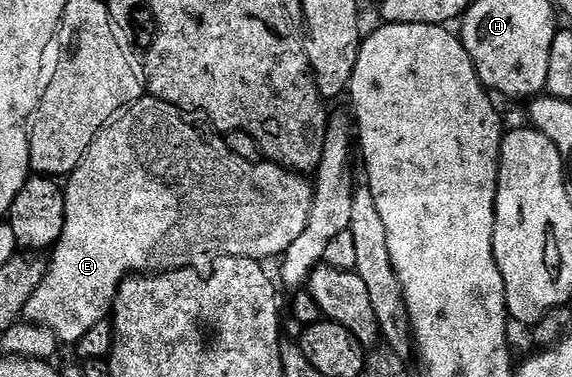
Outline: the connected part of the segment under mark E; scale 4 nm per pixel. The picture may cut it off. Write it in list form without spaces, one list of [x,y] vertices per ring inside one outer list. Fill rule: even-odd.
[[[148,95],[142,96],[140,101],[133,102],[127,109],[122,109],[113,120],[109,121],[103,128],[95,135],[95,139],[91,139],[91,147],[87,147],[87,151],[83,155],[83,159],[79,163],[79,167],[75,167],[73,172],[68,174],[67,180],[64,182],[63,190],[66,203],[66,222],[63,223],[63,231],[57,244],[51,249],[51,255],[48,258],[45,267],[45,278],[39,283],[39,287],[35,287],[35,291],[31,295],[31,299],[27,299],[25,304],[25,312],[23,314],[24,320],[32,323],[32,325],[42,325],[47,327],[54,335],[57,336],[58,342],[69,344],[69,347],[76,346],[79,339],[83,339],[83,335],[87,335],[87,331],[91,331],[91,327],[95,327],[95,323],[106,320],[110,316],[113,301],[117,297],[118,287],[125,282],[126,277],[134,275],[156,275],[159,273],[173,273],[176,269],[187,269],[194,264],[193,260],[196,257],[205,257],[210,253],[213,259],[218,257],[246,257],[252,261],[259,261],[262,263],[268,262],[268,257],[274,259],[280,258],[286,251],[287,247],[291,247],[291,243],[295,243],[295,239],[299,239],[299,235],[303,235],[303,227],[307,227],[307,219],[311,219],[311,203],[313,202],[313,181],[308,176],[292,172],[284,169],[282,165],[274,165],[272,163],[258,163],[253,164],[241,159],[239,156],[232,154],[227,147],[224,136],[218,135],[216,132],[208,131],[204,133],[197,125],[192,125],[190,118],[179,108],[166,101],[160,101],[157,97],[150,97]]]

